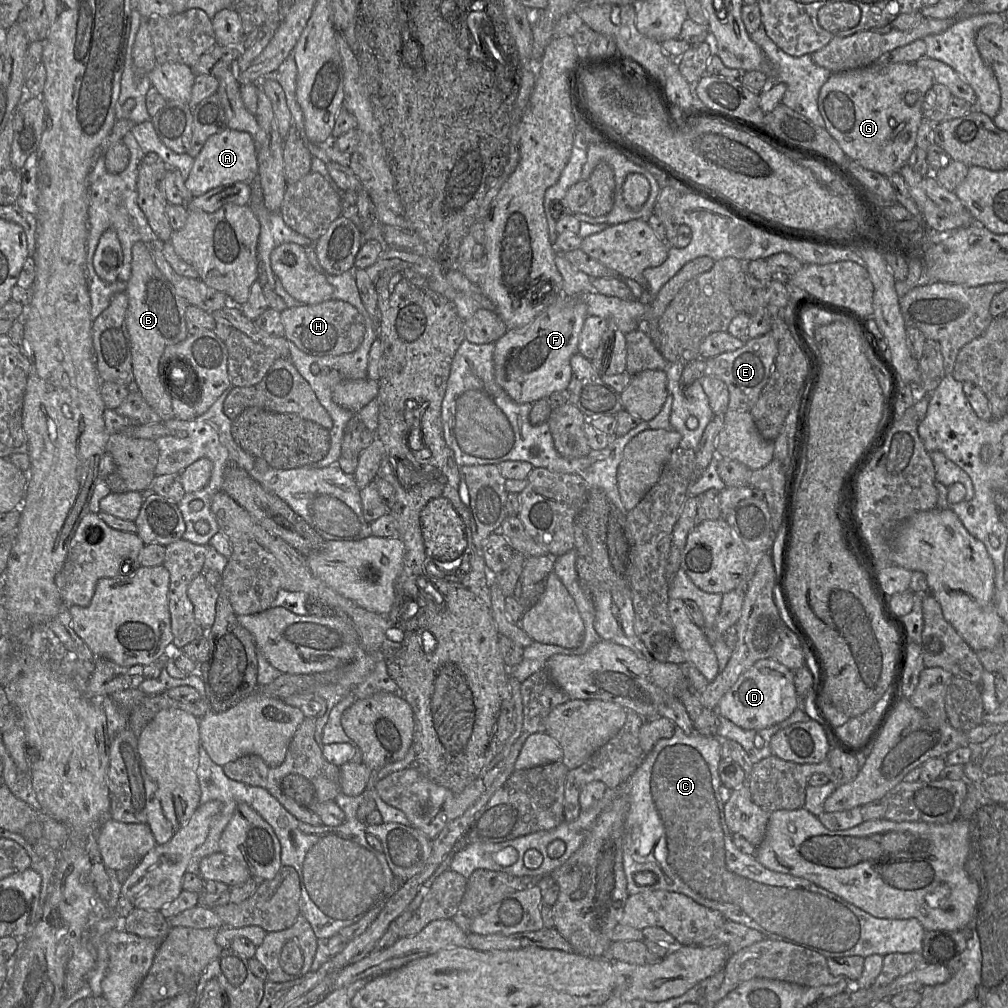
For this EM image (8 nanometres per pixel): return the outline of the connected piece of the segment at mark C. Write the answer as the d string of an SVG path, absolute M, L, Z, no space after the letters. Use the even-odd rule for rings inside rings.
M676 727L675 733L671 738L659 740L655 744L654 748L642 757L635 771L626 782L624 782L617 788L608 788L602 798L597 801L590 809L581 811L575 821L567 822L563 820L558 826L551 830L538 831L501 843L469 844L454 853L449 868L454 872L463 875L466 879L469 879L472 873L477 869L499 871L517 877L530 876L534 878L542 878L546 875L550 875L555 869L562 866L580 848L580 846L587 838L589 832L592 830L595 821L599 817L600 813L616 798L618 798L622 794L626 794L630 798L630 812L627 818L627 831L624 842L624 872L627 879L627 891L629 895L656 890L666 890L669 892L682 894L692 899L697 904L719 911L728 921L743 924L749 928L761 932L766 938L798 945L809 950L818 952L826 957L861 956L865 958L873 954L880 954L882 956L885 956L889 953L896 952L922 953L925 929L917 919L887 919L874 917L867 912L861 910L860 908L854 906L853 904L845 901L834 893L831 893L804 878L767 869L756 860L755 855L752 856L744 854L736 847L733 841L733 835L729 831L728 827L725 825L724 819L722 817L724 803L722 802L719 794L719 789L722 784L718 773L718 766L720 761L722 760L721 744L722 740L718 736L709 737L696 732L687 735L680 728ZM555 840L561 840L566 845L565 853L559 858L551 858L548 854L548 846ZM532 849L540 852L543 857L543 862L541 866L537 869L528 869L524 865L524 855L528 850Z

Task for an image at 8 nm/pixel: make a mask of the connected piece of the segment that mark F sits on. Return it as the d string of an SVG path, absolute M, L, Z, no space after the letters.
M562 297L522 328L508 329L494 343L493 363L496 382L516 403L534 403L556 391L566 391L572 376L571 357L577 353L578 340L588 317L581 297Z

